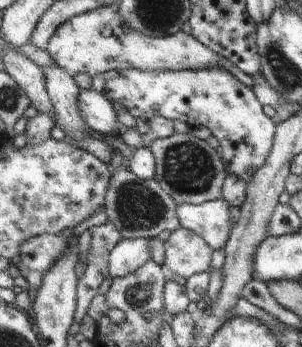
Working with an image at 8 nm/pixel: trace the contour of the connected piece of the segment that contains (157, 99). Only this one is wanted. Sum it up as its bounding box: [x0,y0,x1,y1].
[102,69,278,183]

